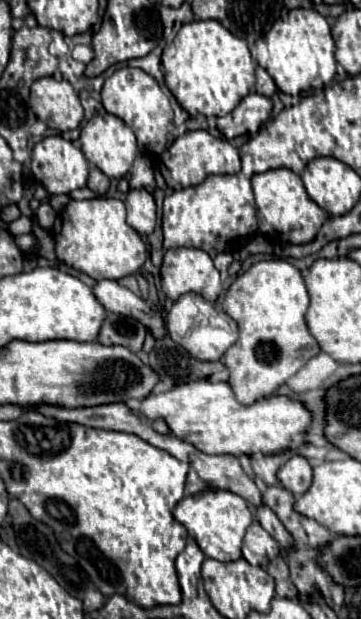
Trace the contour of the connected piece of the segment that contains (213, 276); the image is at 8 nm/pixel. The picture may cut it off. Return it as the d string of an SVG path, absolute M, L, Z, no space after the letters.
M174 248L166 250L162 260L162 290L178 300L186 292L202 294L214 302L223 291L220 272L204 250Z

